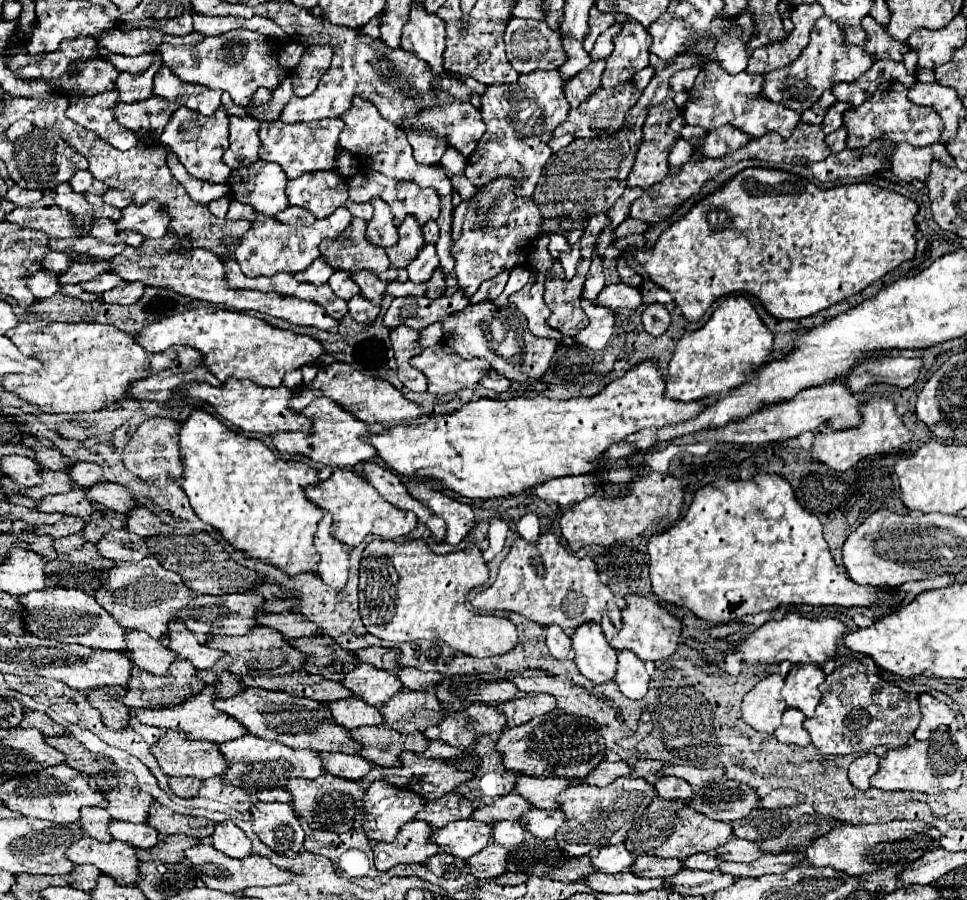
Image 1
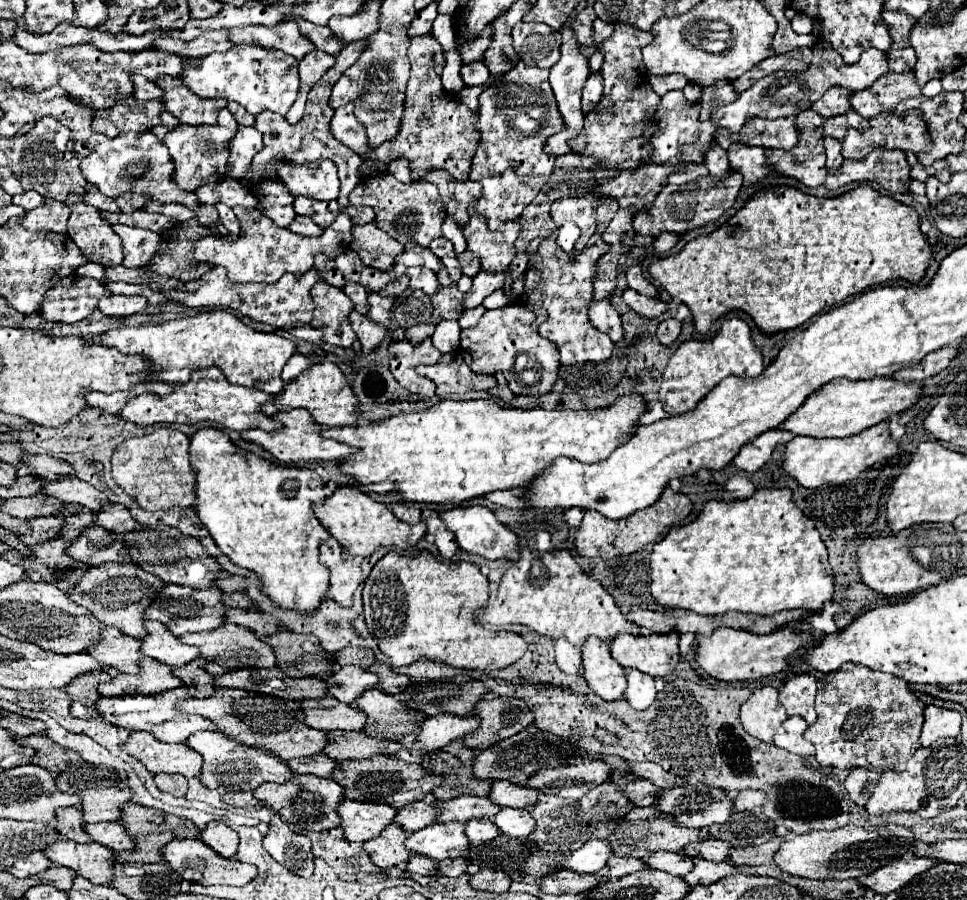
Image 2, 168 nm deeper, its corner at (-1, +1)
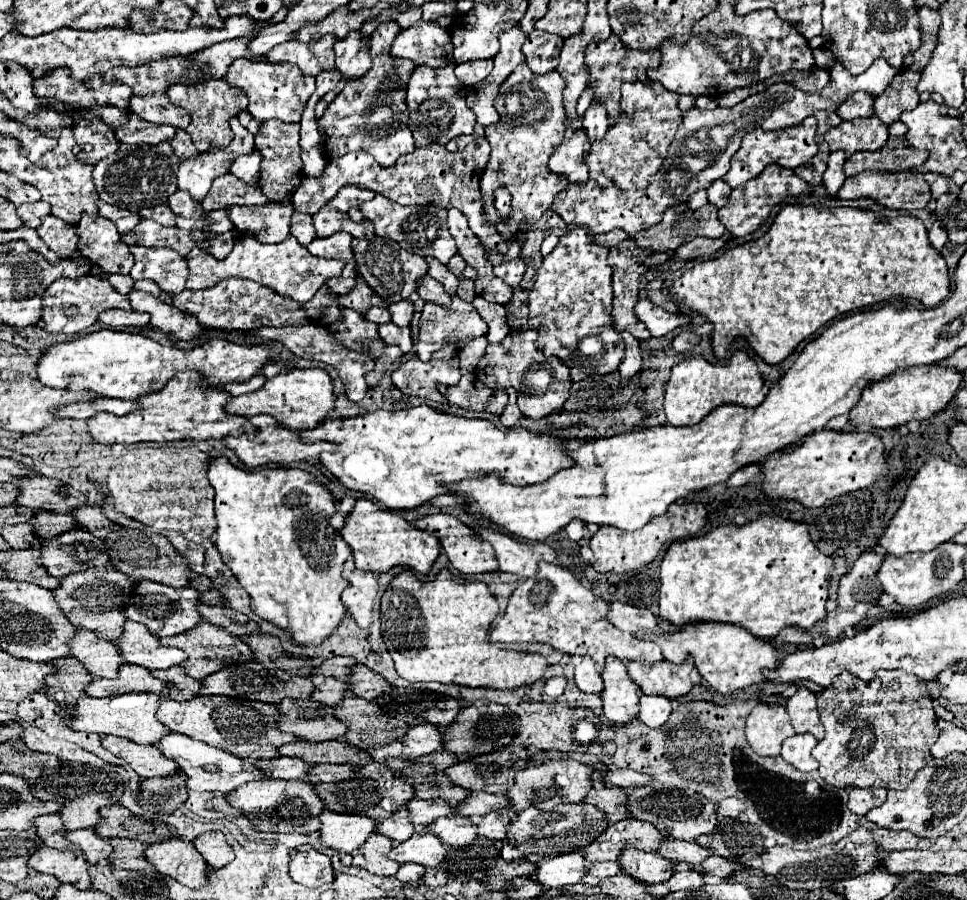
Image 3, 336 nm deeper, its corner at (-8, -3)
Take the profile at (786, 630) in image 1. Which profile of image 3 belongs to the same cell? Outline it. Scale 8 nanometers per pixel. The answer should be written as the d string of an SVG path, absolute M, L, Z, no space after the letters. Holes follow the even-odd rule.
M697 623L673 629L669 635L669 661L681 663L685 655L691 655L699 663L699 673L721 695L731 695L737 689L765 681L763 669L775 669L781 661L779 649L769 641L753 637L747 629L729 623Z

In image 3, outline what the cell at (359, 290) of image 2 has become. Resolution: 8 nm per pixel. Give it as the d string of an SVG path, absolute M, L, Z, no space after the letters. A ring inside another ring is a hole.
M373 307L365 311L365 319L373 321L373 323L387 323L391 321L391 313L385 307Z

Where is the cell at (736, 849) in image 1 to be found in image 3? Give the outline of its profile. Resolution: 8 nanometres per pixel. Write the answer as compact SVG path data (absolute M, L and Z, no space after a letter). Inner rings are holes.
M665 841L659 849L659 855L663 855L669 861L675 863L687 863L687 865L699 865L701 861L705 861L705 857L713 855L713 849L705 849L701 845L697 845L695 841Z

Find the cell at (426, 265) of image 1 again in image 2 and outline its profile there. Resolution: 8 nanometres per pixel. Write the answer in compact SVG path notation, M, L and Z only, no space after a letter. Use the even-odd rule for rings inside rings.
M414 267L410 271L406 271L406 275L410 277L410 289L420 289L426 295L432 295L440 289L440 283L436 279L436 275L430 269L422 269L422 267Z

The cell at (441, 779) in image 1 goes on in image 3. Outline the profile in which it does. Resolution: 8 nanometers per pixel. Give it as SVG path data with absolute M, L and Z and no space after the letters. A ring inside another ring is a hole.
M369 763L365 767L353 765L313 765L309 771L309 783L317 787L317 793L325 801L325 807L337 813L355 813L367 815L373 819L385 819L397 813L397 809L405 807L413 797L415 791L409 783L397 777L387 765Z

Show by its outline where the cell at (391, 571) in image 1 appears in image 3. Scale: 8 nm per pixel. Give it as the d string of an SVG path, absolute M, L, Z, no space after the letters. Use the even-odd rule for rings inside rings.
M441 569L433 581L421 581L413 571L401 571L381 595L381 635L395 661L395 671L407 681L439 681L469 687L513 689L537 681L547 661L539 653L499 649L487 639L499 605L481 581L459 581Z

